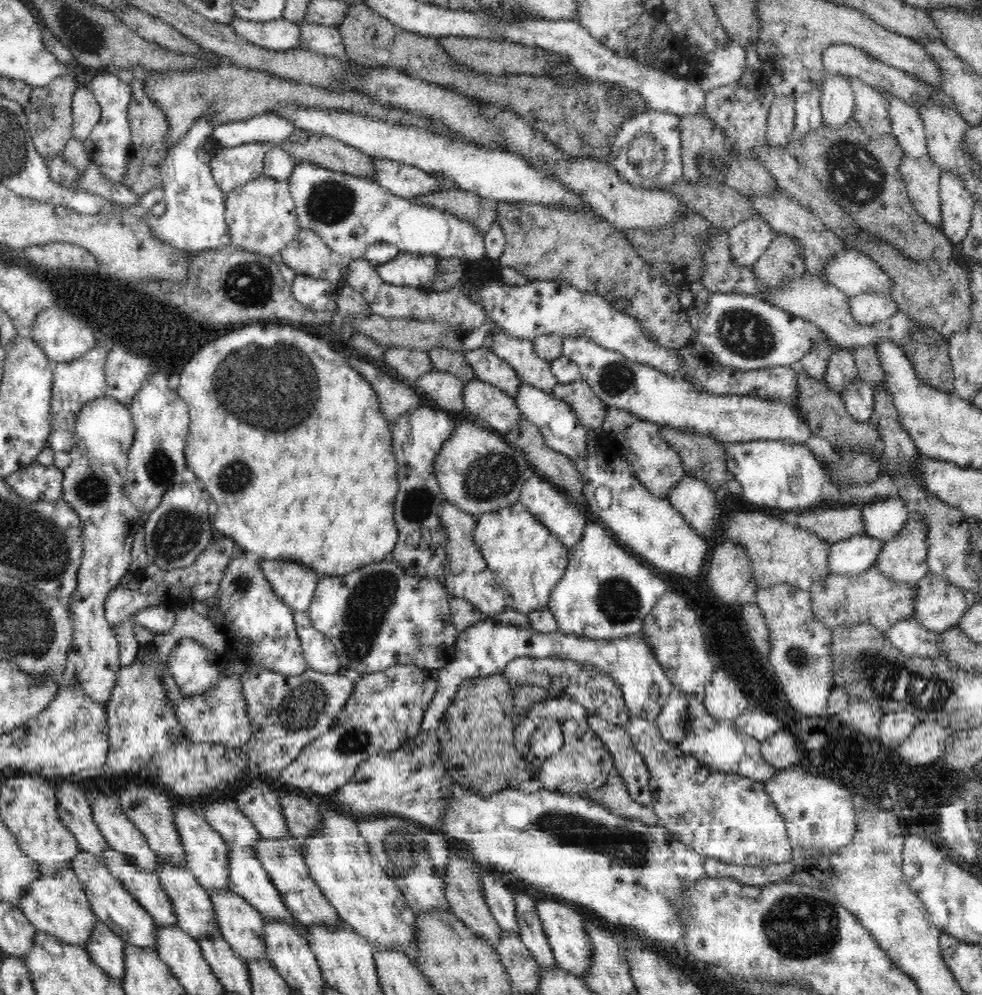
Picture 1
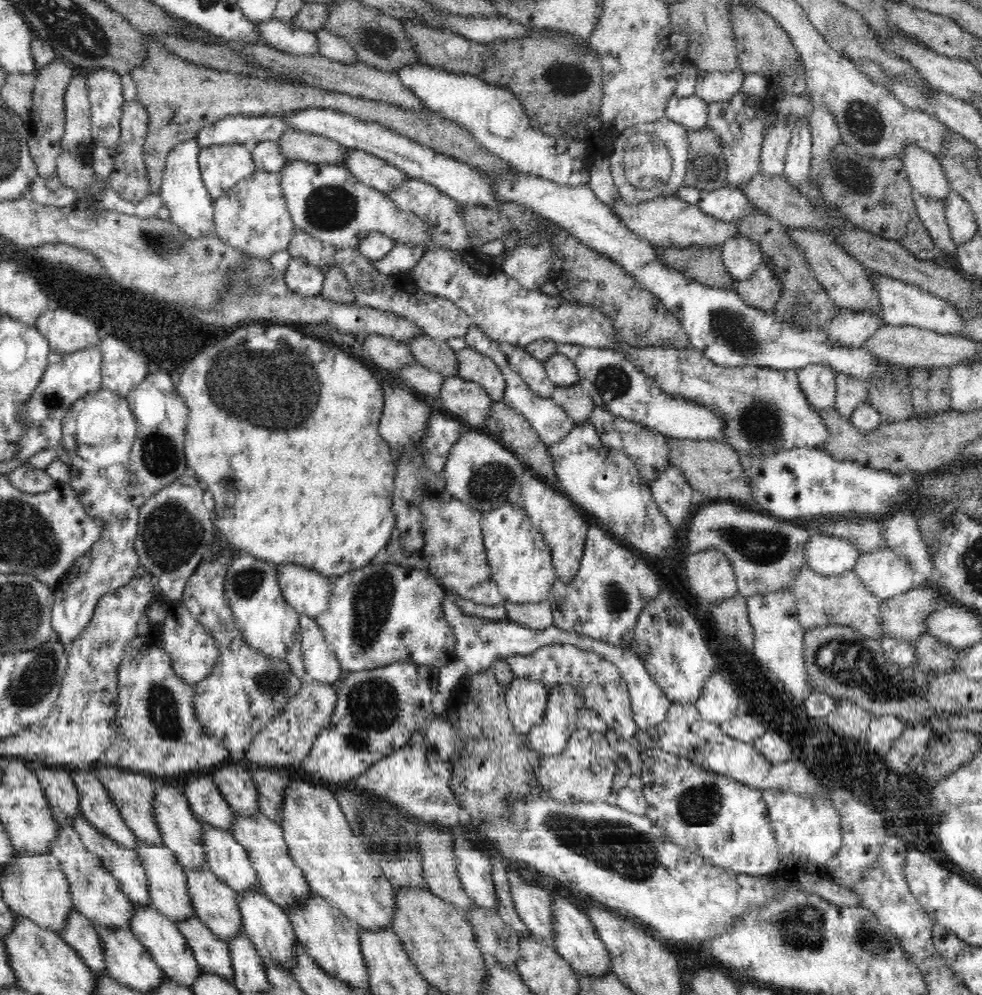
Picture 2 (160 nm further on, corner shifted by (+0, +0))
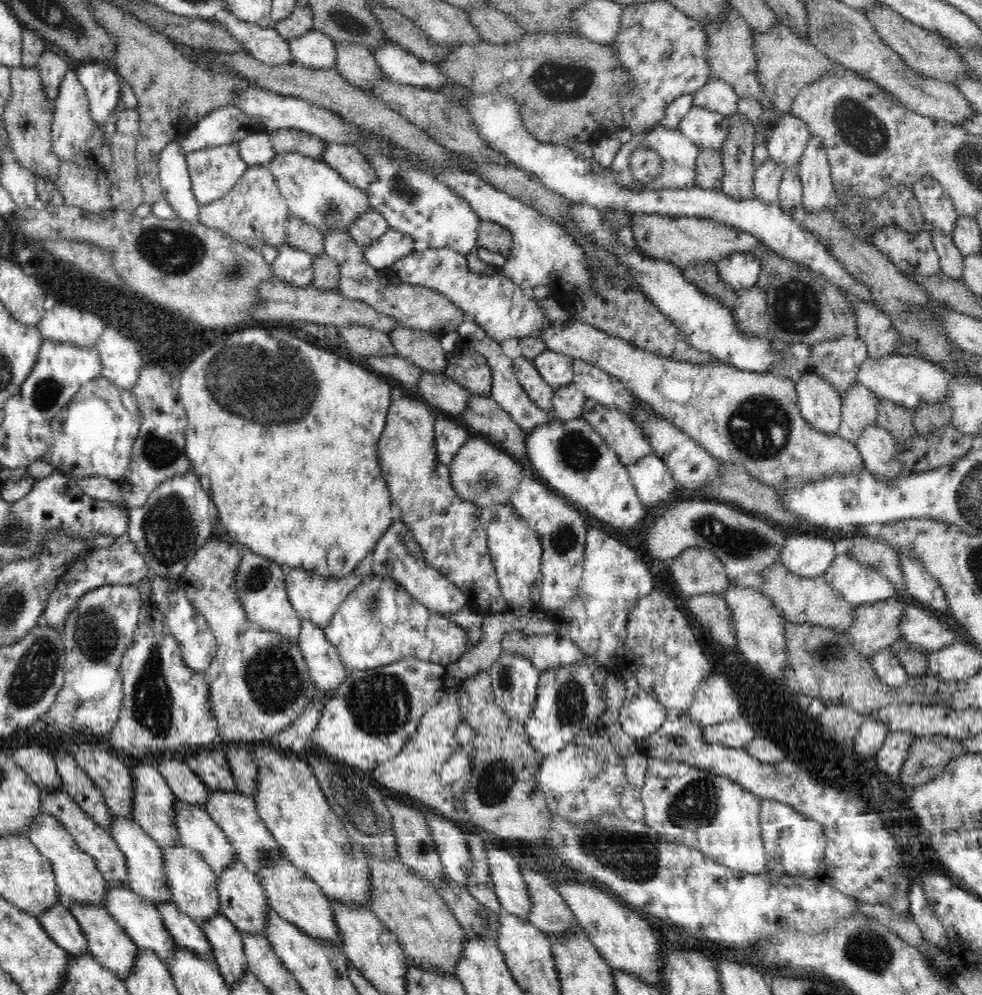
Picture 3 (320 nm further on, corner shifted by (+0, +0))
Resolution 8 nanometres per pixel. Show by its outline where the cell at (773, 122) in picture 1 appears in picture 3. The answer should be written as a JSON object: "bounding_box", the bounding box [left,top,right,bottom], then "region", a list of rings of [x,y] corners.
{"bounding_box":[753,159,783,204],"region":[[[771,159],[755,168],[753,198],[770,204],[777,200],[783,170]]]}

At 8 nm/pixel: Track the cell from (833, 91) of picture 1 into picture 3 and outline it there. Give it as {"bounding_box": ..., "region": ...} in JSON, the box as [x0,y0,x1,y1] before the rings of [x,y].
{"bounding_box":[799,136,835,212],"region":[[[810,136],[801,156],[799,168],[803,197],[801,206],[806,212],[822,212],[831,208],[835,188],[831,181],[828,157],[821,140]]]}

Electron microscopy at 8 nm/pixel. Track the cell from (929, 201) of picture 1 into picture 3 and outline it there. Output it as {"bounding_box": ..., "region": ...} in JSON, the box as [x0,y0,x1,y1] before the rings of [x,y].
{"bounding_box":[926,225,964,281],"region":[[[926,225],[926,228],[932,233],[934,246],[936,252],[939,254],[941,272],[943,272],[948,279],[962,281],[964,257],[958,250],[958,247],[953,243],[953,236],[948,236],[936,230],[931,225]]]}

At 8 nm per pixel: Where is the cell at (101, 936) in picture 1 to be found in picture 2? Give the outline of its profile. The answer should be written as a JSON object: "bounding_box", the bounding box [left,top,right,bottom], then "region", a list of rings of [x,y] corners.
{"bounding_box":[59,910,108,975],"region":[[[74,910],[68,915],[66,926],[59,935],[78,952],[93,974],[98,975],[108,972],[104,962],[103,944],[95,928],[93,921]]]}

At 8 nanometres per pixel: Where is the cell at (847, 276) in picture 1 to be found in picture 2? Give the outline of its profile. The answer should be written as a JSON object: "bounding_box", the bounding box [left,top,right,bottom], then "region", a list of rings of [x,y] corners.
{"bounding_box":[869,276,965,337],"region":[[[869,276],[877,291],[881,308],[883,309],[884,324],[892,326],[914,326],[947,336],[962,337],[965,321],[959,312],[948,301],[937,298],[931,293],[922,291],[919,287],[911,286],[890,276]]]}

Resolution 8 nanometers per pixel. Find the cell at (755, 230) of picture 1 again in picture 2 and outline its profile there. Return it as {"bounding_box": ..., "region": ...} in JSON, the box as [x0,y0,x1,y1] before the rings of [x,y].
{"bounding_box":[721,235,763,282],"region":[[[741,235],[724,240],[721,255],[727,272],[735,282],[747,280],[763,262],[761,246]]]}

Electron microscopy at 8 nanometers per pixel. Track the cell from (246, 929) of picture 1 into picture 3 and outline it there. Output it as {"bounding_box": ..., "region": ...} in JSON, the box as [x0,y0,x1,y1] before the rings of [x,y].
{"bounding_box":[162,846,220,921],"region":[[[184,846],[162,849],[167,882],[172,892],[172,902],[190,918],[198,921],[209,919],[220,911],[220,897],[216,892],[217,874],[202,855],[194,849]]]}

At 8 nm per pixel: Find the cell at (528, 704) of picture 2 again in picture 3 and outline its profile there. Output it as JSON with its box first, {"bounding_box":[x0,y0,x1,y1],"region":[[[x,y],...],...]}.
{"bounding_box":[487,650,541,724],"region":[[[503,650],[487,673],[495,701],[507,716],[522,724],[530,720],[541,673],[536,665],[520,653],[506,653]]]}

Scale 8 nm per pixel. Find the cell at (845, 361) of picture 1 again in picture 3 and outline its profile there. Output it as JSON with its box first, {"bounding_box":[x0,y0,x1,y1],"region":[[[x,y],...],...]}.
{"bounding_box":[837,384,879,444],"region":[[[854,384],[841,399],[842,417],[837,434],[857,444],[865,429],[877,423],[879,398],[868,387]]]}

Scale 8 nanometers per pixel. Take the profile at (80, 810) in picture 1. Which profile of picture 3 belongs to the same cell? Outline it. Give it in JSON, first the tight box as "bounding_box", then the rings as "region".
{"bounding_box":[12,748,64,790],"region":[[[14,748],[12,758],[16,760],[16,765],[20,765],[22,771],[36,783],[41,790],[62,790],[64,783],[58,775],[56,763],[52,760],[52,754],[44,752],[38,748]]]}

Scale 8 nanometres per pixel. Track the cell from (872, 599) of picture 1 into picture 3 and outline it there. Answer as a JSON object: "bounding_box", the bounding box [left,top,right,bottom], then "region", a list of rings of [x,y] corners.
{"bounding_box":[761,561,855,632],"region":[[[779,561],[763,570],[761,593],[773,600],[780,616],[790,623],[809,623],[836,631],[846,632],[853,623],[855,608],[853,604],[842,600],[827,583],[823,576],[806,578],[792,574]]]}

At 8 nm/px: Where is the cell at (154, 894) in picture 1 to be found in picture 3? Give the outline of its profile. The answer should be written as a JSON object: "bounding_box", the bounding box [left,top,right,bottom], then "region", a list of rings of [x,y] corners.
{"bounding_box":[41,789,129,884],"region":[[[63,789],[52,790],[52,792],[41,790],[41,792],[42,812],[55,816],[66,828],[66,831],[72,835],[80,850],[93,856],[96,866],[102,872],[103,877],[108,881],[122,881],[129,884],[126,857],[120,850],[120,847],[116,845],[116,841],[112,839],[109,832],[96,824],[94,819],[90,818]]]}

